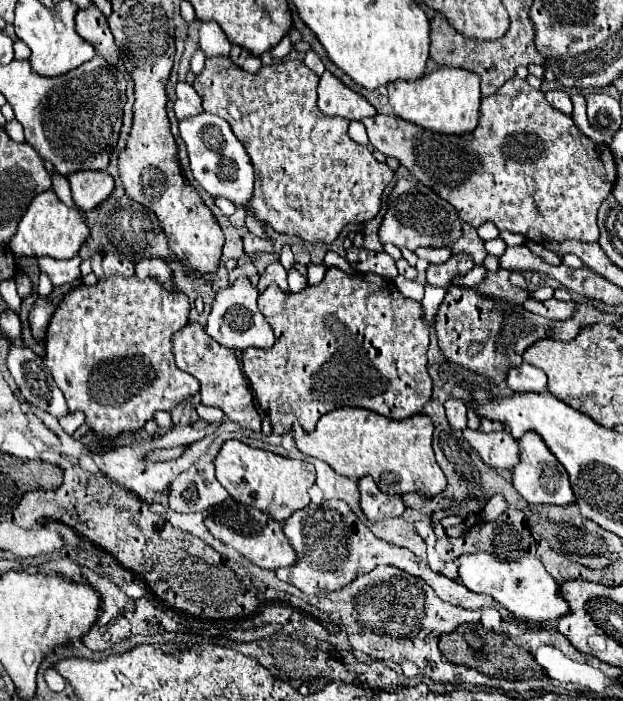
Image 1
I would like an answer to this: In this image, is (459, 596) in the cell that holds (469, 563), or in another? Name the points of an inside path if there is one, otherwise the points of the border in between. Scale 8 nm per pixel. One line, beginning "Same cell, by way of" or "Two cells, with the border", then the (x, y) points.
Two cells, with the border (460, 581), (467, 589), (473, 590), (478, 594), (491, 596), (501, 607), (507, 608), (509, 613), (523, 619)

